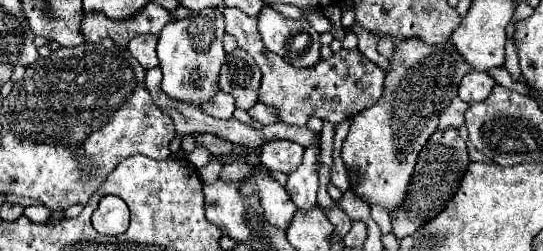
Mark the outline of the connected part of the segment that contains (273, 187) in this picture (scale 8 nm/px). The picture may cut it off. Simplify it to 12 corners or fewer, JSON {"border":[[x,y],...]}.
{"border":[[268,168],[242,180],[242,196],[256,194],[266,220],[282,230],[296,212]]}

